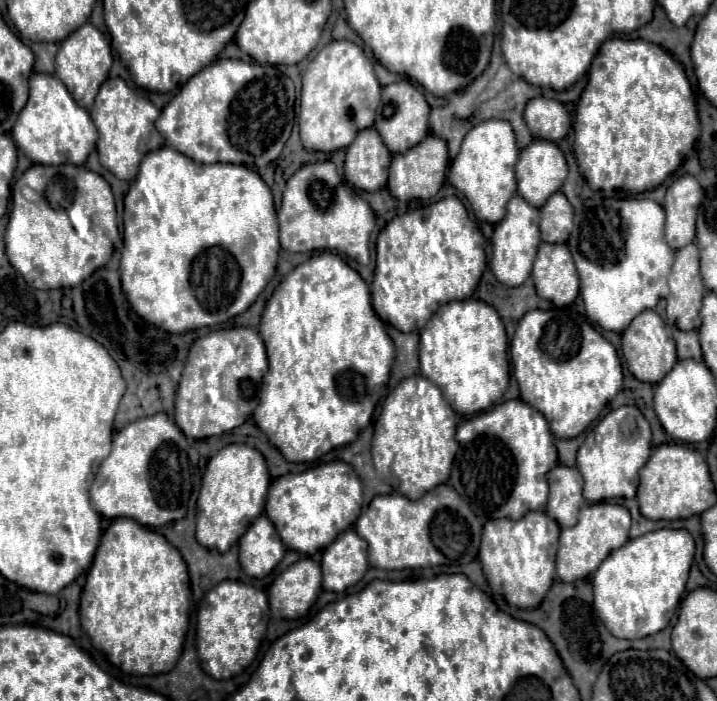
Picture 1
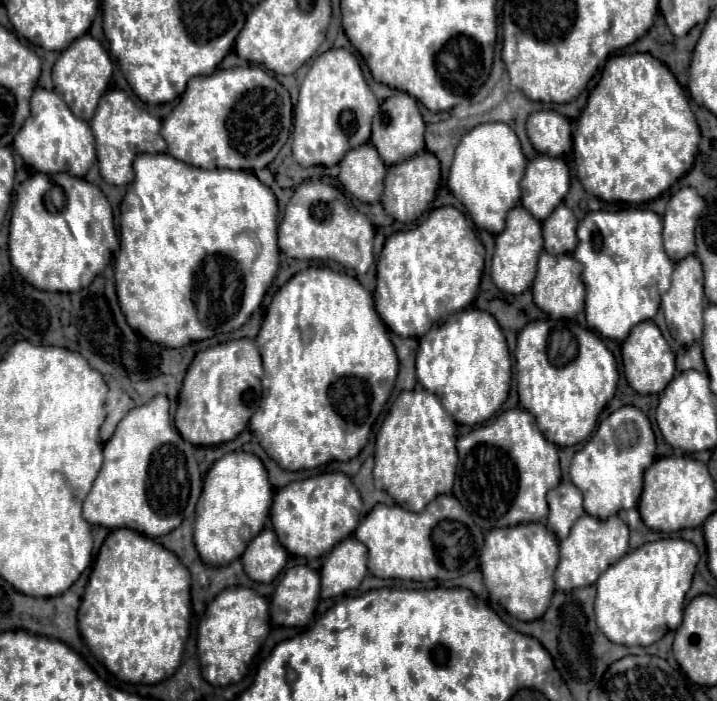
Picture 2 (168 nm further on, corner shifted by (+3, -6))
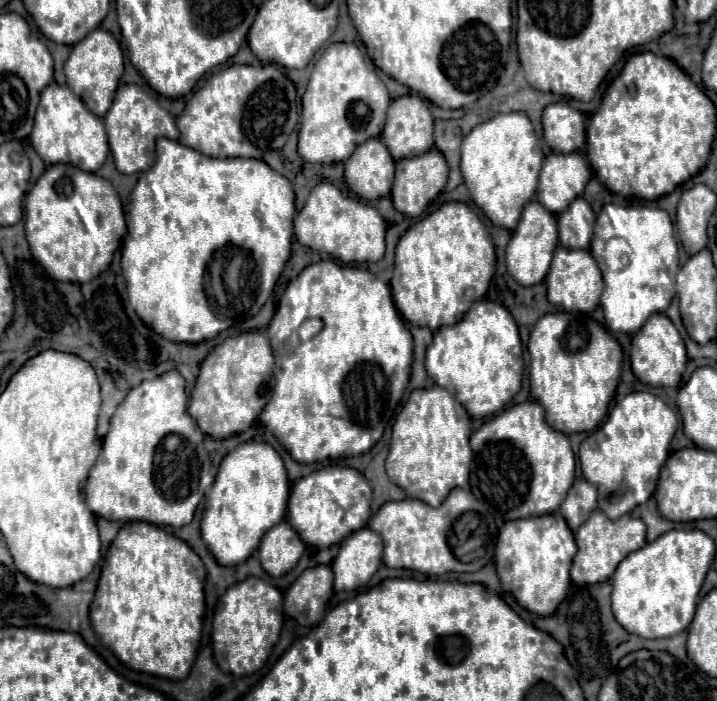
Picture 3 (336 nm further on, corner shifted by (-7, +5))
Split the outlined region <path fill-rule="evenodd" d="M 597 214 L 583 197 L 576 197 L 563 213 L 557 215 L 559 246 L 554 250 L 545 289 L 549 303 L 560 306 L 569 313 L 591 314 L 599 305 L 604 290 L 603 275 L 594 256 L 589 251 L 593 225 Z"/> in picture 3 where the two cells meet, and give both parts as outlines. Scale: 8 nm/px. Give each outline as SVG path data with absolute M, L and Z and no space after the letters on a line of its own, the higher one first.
M576 197L557 215L559 246L589 250L597 214L583 197Z
M557 246L545 277L545 289L549 303L560 306L569 313L591 314L599 305L604 290L603 275L589 250Z

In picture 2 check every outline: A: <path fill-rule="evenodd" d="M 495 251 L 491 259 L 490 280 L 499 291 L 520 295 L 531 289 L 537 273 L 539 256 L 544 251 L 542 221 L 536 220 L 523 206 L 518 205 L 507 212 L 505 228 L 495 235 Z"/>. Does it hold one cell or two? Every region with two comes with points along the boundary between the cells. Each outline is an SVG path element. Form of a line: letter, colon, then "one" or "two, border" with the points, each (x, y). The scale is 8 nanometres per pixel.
A: one

